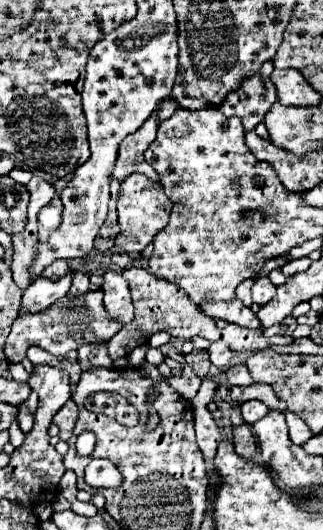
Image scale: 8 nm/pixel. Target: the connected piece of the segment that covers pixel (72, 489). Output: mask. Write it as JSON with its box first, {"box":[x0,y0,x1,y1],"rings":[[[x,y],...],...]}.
{"box":[60,470,78,502],"rings":[[[68,470],[68,472],[62,476],[62,480],[60,480],[60,494],[62,494],[66,500],[74,502],[74,500],[76,500],[76,492],[78,492],[78,488],[76,488],[76,474],[74,474],[72,470]]]}

